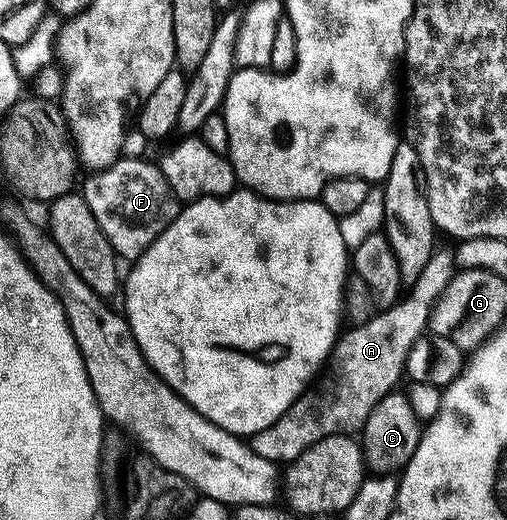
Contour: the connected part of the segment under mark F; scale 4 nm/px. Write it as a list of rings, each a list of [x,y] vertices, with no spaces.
[[[119,158],[117,163],[95,174],[91,183],[81,184],[80,193],[88,201],[104,237],[112,245],[119,260],[133,261],[142,256],[164,233],[180,210],[180,201],[170,190],[166,178],[157,166],[145,163],[142,159]]]

